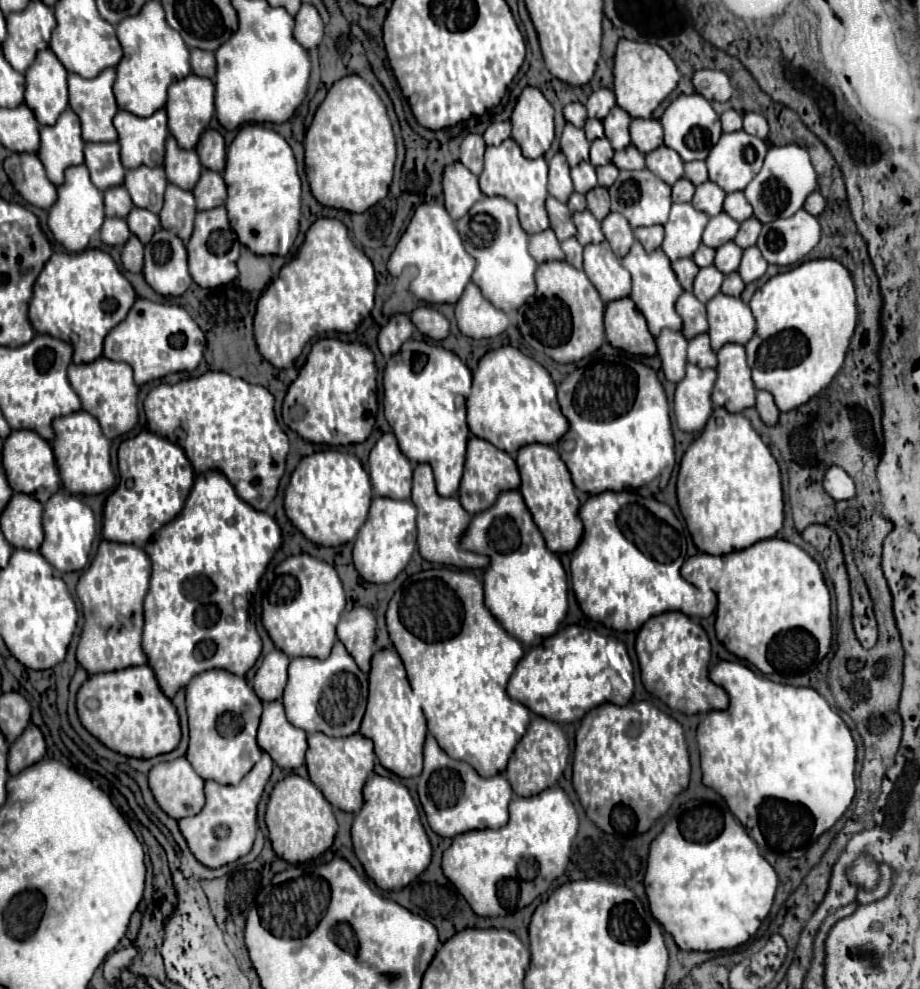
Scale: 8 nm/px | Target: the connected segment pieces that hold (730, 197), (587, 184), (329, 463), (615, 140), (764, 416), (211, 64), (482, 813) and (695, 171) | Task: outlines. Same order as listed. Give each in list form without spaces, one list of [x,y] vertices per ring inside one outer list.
[[[742,191],[728,193],[726,199],[724,199],[724,207],[722,209],[724,209],[724,213],[732,215],[732,219],[736,219],[738,223],[742,223],[742,221],[752,217],[752,205],[746,201]]]
[[[584,161],[572,169],[572,181],[574,181],[574,191],[576,193],[588,193],[594,189],[596,183],[596,169],[592,163]]]
[[[320,451],[304,457],[286,487],[286,517],[312,543],[340,547],[352,541],[366,521],[372,499],[372,485],[366,469],[356,455],[342,451]]]
[[[612,107],[612,111],[602,121],[604,133],[606,133],[608,141],[612,143],[614,151],[622,151],[624,147],[630,145],[630,133],[628,133],[630,121],[632,121],[632,117],[620,107]]]
[[[758,391],[756,393],[756,411],[760,415],[760,419],[766,423],[766,425],[776,425],[778,423],[778,407],[774,403],[774,397],[768,393],[768,391]]]
[[[190,51],[190,65],[200,77],[214,79],[216,75],[216,57],[212,51]]]
[[[426,735],[424,771],[418,775],[418,799],[422,803],[422,809],[426,813],[426,819],[428,819],[428,825],[432,827],[432,831],[440,837],[452,839],[452,837],[466,833],[466,831],[472,831],[472,829],[500,829],[500,827],[504,827],[504,823],[508,823],[508,803],[512,799],[512,787],[510,787],[508,779],[504,779],[504,775],[494,775],[494,777],[484,779],[468,763],[450,759],[440,749],[436,739],[432,735]]]
[[[692,161],[684,165],[684,177],[688,181],[692,181],[694,185],[700,185],[704,181],[708,181],[708,169],[704,161]]]

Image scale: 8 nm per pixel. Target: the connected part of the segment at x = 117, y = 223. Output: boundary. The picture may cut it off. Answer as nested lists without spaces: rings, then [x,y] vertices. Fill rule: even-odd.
[[[104,219],[104,227],[100,229],[100,237],[106,245],[124,245],[130,239],[130,229],[126,219]]]

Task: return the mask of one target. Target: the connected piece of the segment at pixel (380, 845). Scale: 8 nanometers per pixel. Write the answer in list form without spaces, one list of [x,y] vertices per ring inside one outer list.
[[[370,775],[364,785],[364,805],[354,817],[352,841],[366,875],[384,891],[402,889],[412,883],[432,857],[432,847],[410,791],[402,783],[380,775]]]

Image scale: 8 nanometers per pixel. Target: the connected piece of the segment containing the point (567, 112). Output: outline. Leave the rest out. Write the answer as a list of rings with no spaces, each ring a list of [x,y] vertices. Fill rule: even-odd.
[[[570,103],[564,107],[564,117],[568,123],[576,125],[576,127],[584,127],[586,123],[586,107],[582,103]]]

